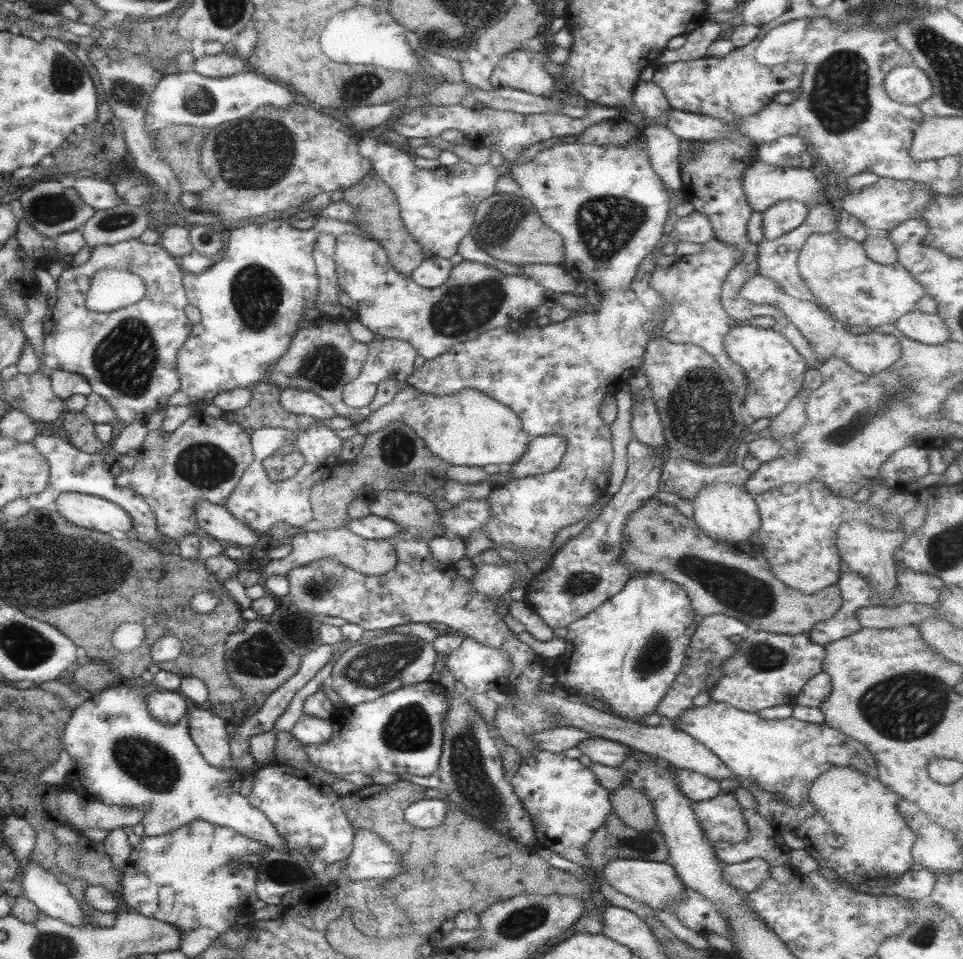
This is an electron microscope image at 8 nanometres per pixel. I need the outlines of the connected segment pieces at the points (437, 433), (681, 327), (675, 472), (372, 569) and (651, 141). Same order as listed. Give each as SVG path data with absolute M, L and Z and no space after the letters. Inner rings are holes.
M406 386L399 389L388 404L353 425L357 434L365 436L392 422L409 425L433 456L453 466L511 465L525 454L531 439L521 428L515 412L471 389L454 392L451 396L435 396Z
M715 238L699 244L701 250L691 255L681 255L677 262L667 270L656 268L649 277L649 286L668 304L670 313L660 326L660 334L673 344L694 344L710 354L714 361L725 371L729 380L742 398L746 391L746 378L743 369L734 363L722 349L722 338L736 326L751 325L757 328L769 328L774 325L771 317L751 318L747 322L737 322L724 311L719 295L725 275L741 259L741 253Z
M670 456L662 465L658 480L658 491L671 492L679 498L690 499L696 495L701 485L711 483L739 484L747 480L749 473L741 463L729 463L727 466L705 466Z
M345 527L334 529L323 529L315 532L305 531L297 533L289 541L291 549L288 554L277 560L264 561L262 573L254 571L243 572L238 570L238 580L243 581L245 588L253 584L258 584L259 578L267 578L273 575L286 576L289 569L305 566L314 560L322 558L331 558L337 564L342 564L345 568L350 568L363 576L379 576L389 572L397 562L395 550L391 541L383 539L367 540L357 536L357 533L351 532Z
M648 122L641 134L645 138L645 152L649 166L660 176L663 188L672 193L680 188L679 148L677 139L662 122Z

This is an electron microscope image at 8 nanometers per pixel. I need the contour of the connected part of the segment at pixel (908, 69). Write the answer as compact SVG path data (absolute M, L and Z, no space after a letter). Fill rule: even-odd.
M913 64L896 66L882 78L884 93L900 105L913 106L928 100L931 85L925 72Z

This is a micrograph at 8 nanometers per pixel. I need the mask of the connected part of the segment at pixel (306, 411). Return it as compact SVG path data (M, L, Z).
M286 388L279 390L278 402L283 411L293 415L310 416L318 423L334 417L333 408L313 392Z

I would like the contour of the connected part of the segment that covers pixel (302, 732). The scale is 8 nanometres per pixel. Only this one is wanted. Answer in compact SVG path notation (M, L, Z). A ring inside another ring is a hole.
M301 715L290 729L295 741L305 746L309 744L325 744L336 730L336 725L330 720Z

